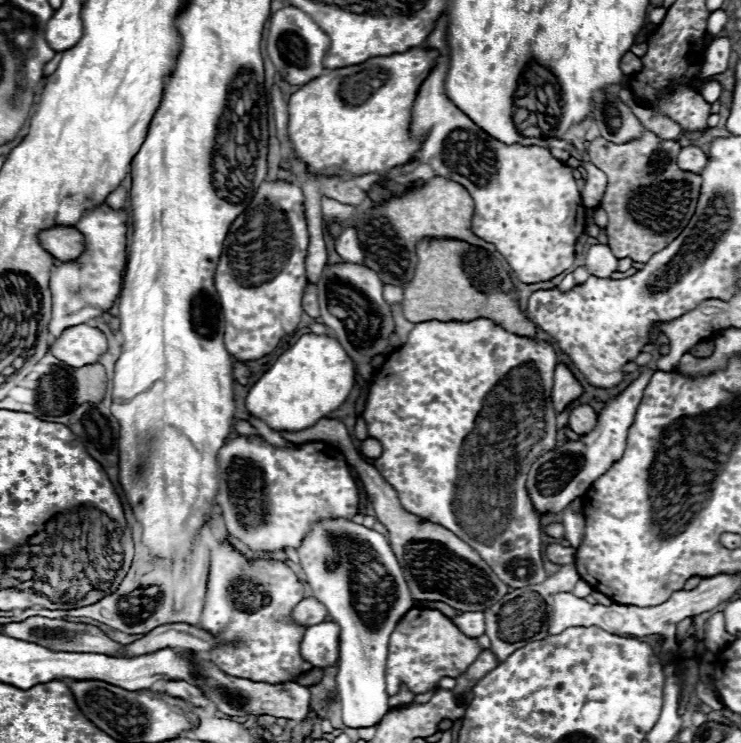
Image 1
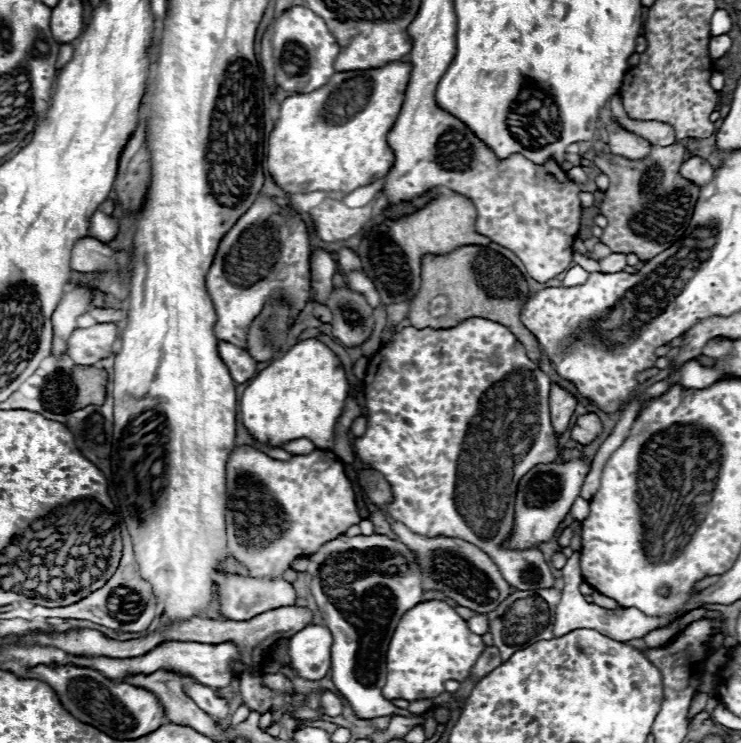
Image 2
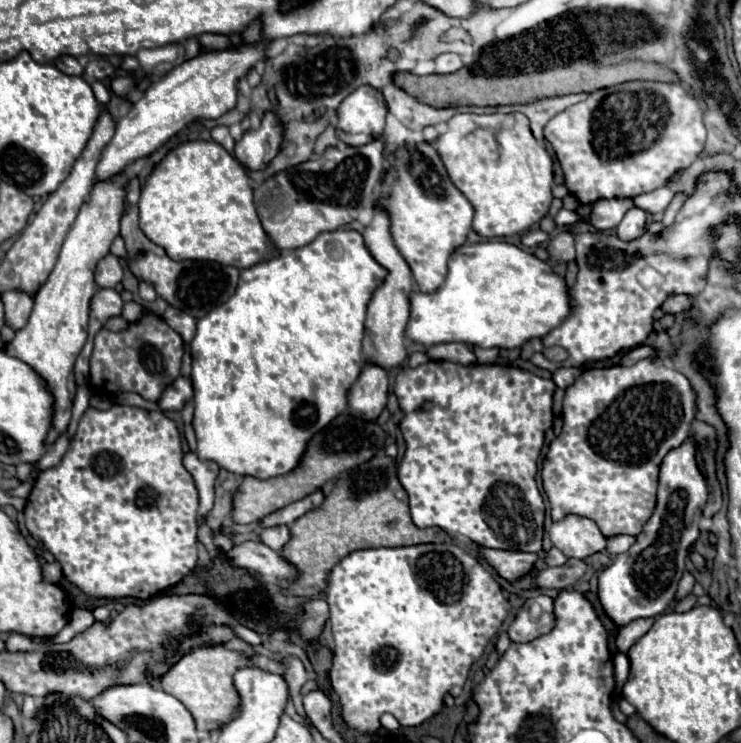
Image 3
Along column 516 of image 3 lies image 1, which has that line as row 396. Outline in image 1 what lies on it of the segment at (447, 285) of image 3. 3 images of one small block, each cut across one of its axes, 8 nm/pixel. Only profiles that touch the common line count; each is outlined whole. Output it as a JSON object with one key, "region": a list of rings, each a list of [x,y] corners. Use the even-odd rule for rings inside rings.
{"region":[[[304,334],[272,364],[268,372],[250,388],[246,408],[264,420],[272,430],[296,432],[312,426],[338,406],[342,406],[354,386],[354,364],[346,350],[332,336]]]}

